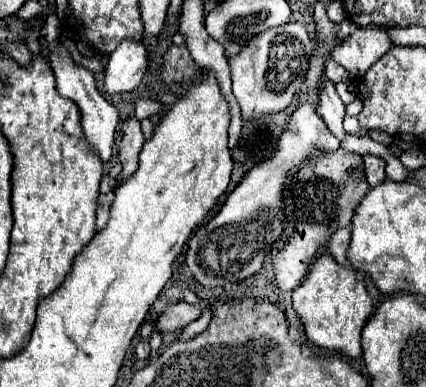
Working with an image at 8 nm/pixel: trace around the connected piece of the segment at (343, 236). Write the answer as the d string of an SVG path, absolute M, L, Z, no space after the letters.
M340 228L340 232L336 232L330 242L328 242L328 252L332 254L332 258L346 266L346 252L348 252L348 246L350 246L350 230L348 228Z

